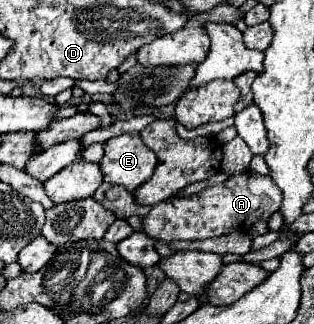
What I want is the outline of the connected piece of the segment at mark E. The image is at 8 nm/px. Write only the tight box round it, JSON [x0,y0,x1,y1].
[100,133,156,193]

